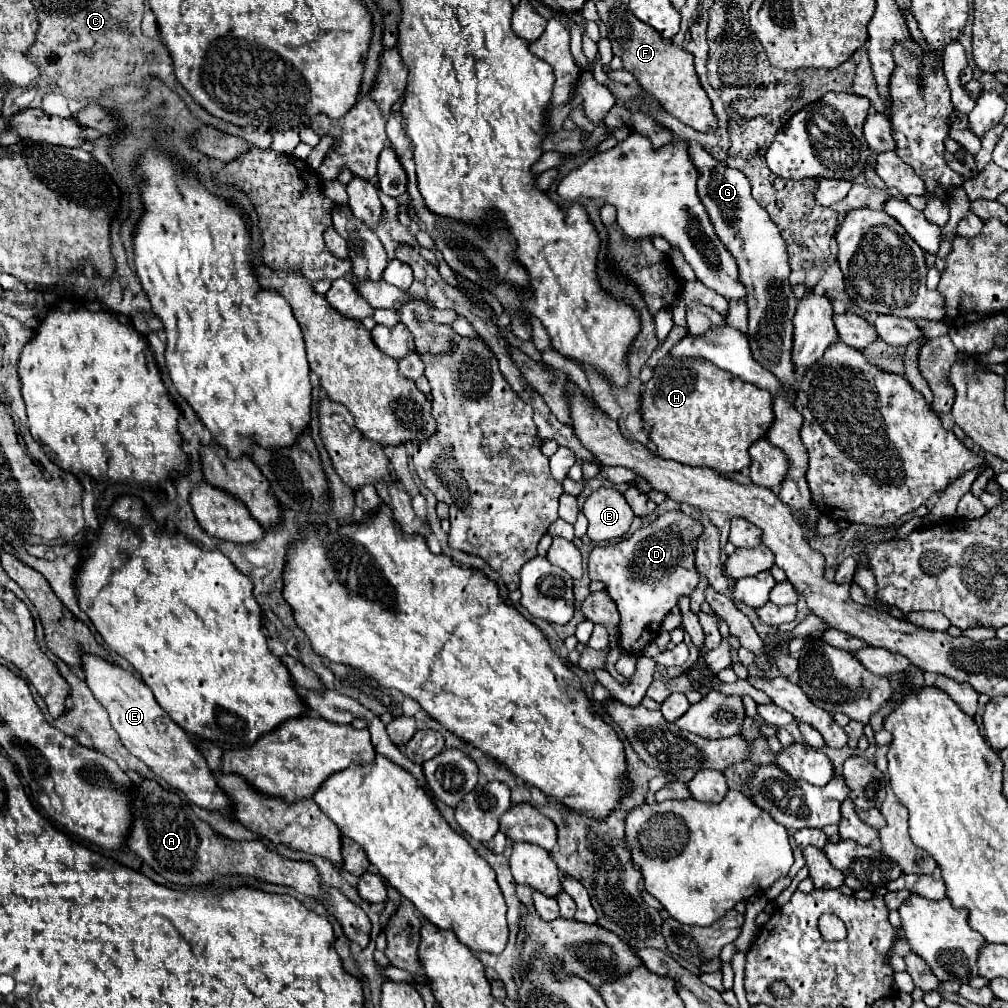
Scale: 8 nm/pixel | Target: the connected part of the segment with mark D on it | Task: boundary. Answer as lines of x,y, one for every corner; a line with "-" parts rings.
675,510
675,512
667,512
667,514
659,516
653,524
641,526
631,538
611,544
611,546
597,546
591,552
589,578
605,582
609,596
613,598
613,602
619,608
619,614
621,614
619,644
625,652
639,654
645,644
655,640
663,618
671,612
671,608
677,606
679,596
683,596
683,594
689,596
695,590
695,586
699,582
697,568
695,568
695,546
697,546
697,538
701,532
703,532
703,528
699,522
695,522
689,514

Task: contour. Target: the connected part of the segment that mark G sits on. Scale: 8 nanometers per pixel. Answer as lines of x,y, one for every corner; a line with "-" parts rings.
697,142
689,144
691,162
697,168
697,194
711,216
715,232
725,248
735,256
739,266
739,276
743,286
747,288
747,306
749,306
749,346
771,374
779,376
787,390
793,392
795,398
795,368
791,368
791,344
793,344
793,314
795,314
795,296
787,282
791,272
787,262
785,242
779,232
775,232
773,220
767,212
755,202
751,196
749,180
743,172
715,160
711,154
703,150

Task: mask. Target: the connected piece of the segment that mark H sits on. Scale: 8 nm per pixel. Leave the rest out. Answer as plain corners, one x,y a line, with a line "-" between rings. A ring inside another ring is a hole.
665,356
655,368
655,376
647,382
641,396
643,420
653,422
651,442
657,444
657,454
667,460
675,460
689,466
715,468
721,474
739,472
749,466
749,446
765,438
773,422
773,398
771,394
755,388
755,384
745,382
727,370
713,366
709,360
699,358
675,358

